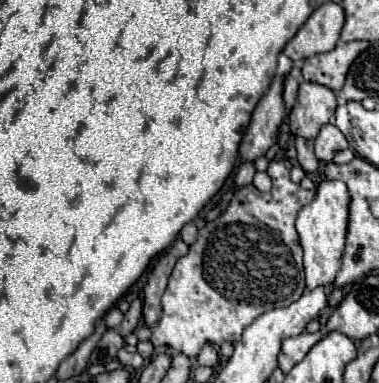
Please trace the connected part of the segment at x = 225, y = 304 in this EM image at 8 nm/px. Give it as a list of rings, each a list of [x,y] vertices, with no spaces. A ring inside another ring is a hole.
[[[287,159],[269,163],[269,177],[273,179],[273,187],[269,193],[257,191],[253,185],[243,187],[235,193],[227,209],[215,219],[209,221],[203,229],[199,229],[197,241],[189,245],[187,255],[179,257],[171,277],[167,291],[161,299],[163,313],[155,323],[151,343],[155,347],[173,347],[175,351],[185,353],[187,357],[195,357],[205,343],[221,345],[223,341],[239,341],[239,335],[247,325],[251,325],[259,315],[277,309],[289,307],[295,303],[305,291],[305,273],[303,273],[303,249],[299,245],[299,237],[295,231],[297,213],[309,205],[315,197],[313,191],[303,189],[301,185],[289,179],[291,163]]]

